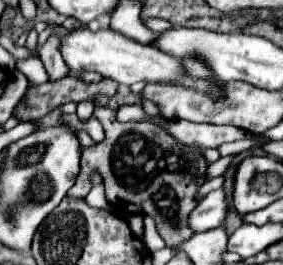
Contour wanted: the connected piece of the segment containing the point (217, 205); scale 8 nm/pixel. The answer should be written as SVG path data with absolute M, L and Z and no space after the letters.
M224 188L210 192L190 214L190 228L194 232L204 232L210 228L218 228L228 214L228 202Z

